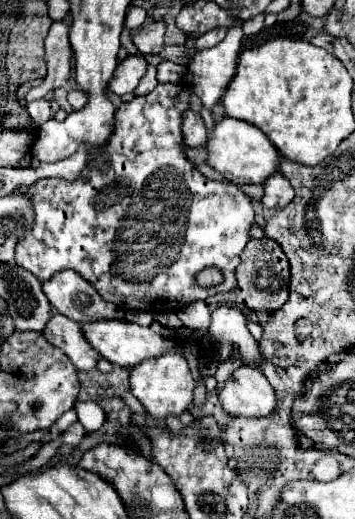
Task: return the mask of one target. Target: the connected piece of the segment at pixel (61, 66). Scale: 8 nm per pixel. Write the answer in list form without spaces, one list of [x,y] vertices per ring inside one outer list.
[[[63,21],[54,22],[44,40],[45,62],[48,73],[40,87],[30,89],[26,101],[42,99],[50,91],[64,87],[72,77],[72,47],[70,47],[69,26]]]

